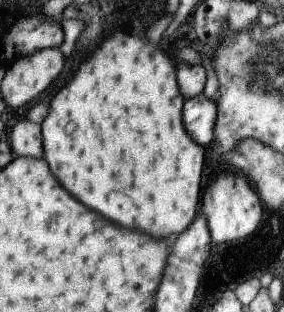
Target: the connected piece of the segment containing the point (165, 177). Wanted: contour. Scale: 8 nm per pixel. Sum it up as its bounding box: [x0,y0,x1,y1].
[43,19,207,239]

